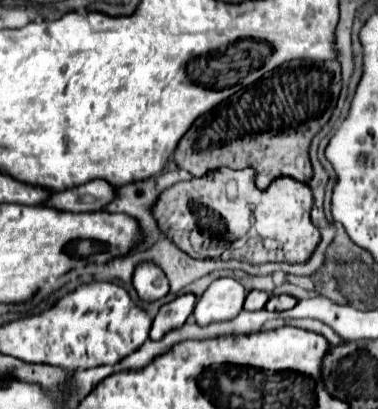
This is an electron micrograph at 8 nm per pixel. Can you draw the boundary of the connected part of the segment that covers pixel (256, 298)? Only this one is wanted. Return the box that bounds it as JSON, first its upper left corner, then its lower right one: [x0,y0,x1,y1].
[244,291,268,311]

